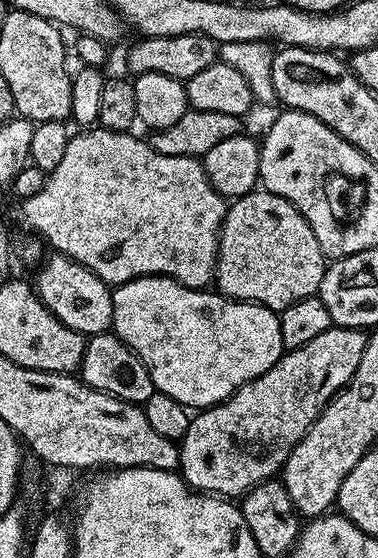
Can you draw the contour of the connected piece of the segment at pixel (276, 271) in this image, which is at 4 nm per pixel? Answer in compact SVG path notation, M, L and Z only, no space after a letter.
M256 190L232 199L227 205L223 229L219 231L219 257L213 284L231 300L260 304L280 313L293 306L293 302L301 302L301 298L318 293L328 263L328 257L323 255L317 242L317 234L313 234L302 214L285 198L266 190Z

